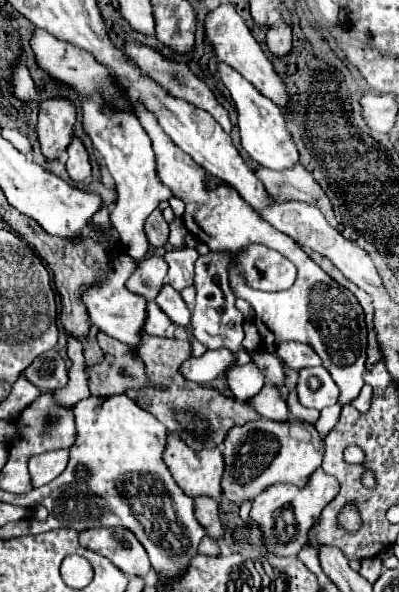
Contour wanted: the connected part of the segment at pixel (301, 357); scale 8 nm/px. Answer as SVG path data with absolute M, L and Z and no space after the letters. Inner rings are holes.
M285 341L285 343L281 343L277 347L277 355L291 369L303 369L303 367L317 367L317 365L321 365L319 355L309 345L303 345L303 343Z

